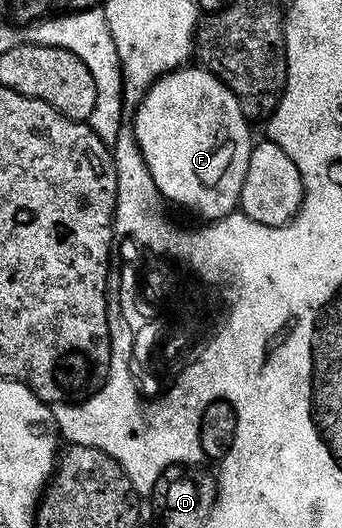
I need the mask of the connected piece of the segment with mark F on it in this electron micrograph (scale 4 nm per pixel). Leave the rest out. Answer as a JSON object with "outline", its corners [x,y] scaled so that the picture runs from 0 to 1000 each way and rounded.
{"outline":[[[544,121],[523,131],[500,133],[494,140],[480,142],[480,146],[465,148],[459,155],[447,155],[439,161],[439,170],[415,184],[415,195],[409,195],[401,208],[389,210],[386,223],[392,223],[392,233],[386,233],[386,244],[392,261],[404,267],[404,278],[415,282],[433,326],[477,377],[488,384],[523,383],[526,388],[547,390],[550,396],[570,398],[579,405],[594,405],[594,415],[623,417],[652,413],[661,405],[687,403],[699,396],[708,379],[708,358],[713,356],[713,326],[725,326],[725,303],[731,301],[731,278],[737,275],[737,259],[731,261],[734,233],[711,220],[690,182],[629,140],[617,140],[611,133],[588,123],[556,123]]]}

